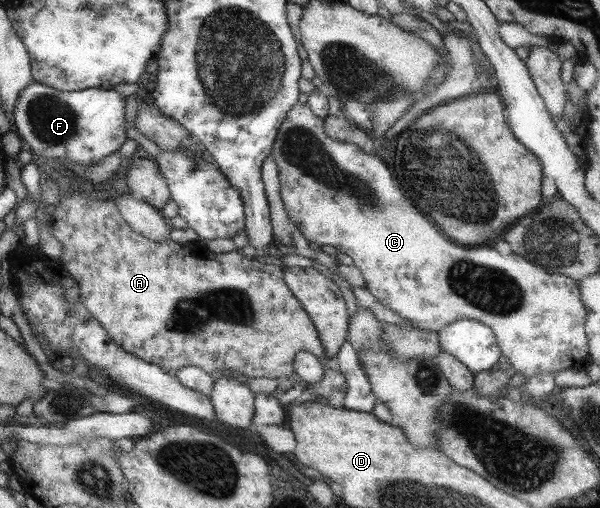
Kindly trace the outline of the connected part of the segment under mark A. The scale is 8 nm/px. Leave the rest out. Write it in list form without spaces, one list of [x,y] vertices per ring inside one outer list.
[[[67,194],[59,198],[58,204],[54,208],[51,217],[50,234],[52,234],[62,246],[62,254],[59,258],[59,265],[68,272],[68,275],[78,283],[78,300],[83,307],[100,322],[101,328],[108,332],[108,335],[116,341],[125,352],[133,353],[139,360],[146,363],[155,364],[163,370],[180,370],[185,366],[195,366],[206,372],[208,375],[213,374],[216,370],[229,370],[229,372],[239,372],[248,378],[274,378],[276,380],[284,379],[285,376],[293,375],[293,361],[297,352],[310,352],[321,360],[327,360],[322,347],[321,340],[316,327],[305,313],[304,307],[300,301],[292,295],[288,285],[284,283],[283,267],[277,265],[268,265],[258,262],[255,259],[248,258],[240,254],[238,250],[232,252],[223,252],[223,254],[211,254],[213,258],[203,258],[203,254],[197,251],[197,245],[179,246],[175,242],[167,241],[149,241],[129,228],[120,212],[117,212],[116,206],[111,201],[97,198],[89,200],[76,194]]]

